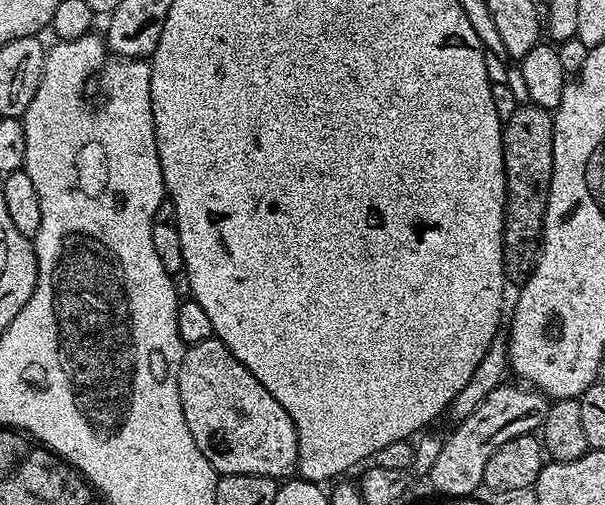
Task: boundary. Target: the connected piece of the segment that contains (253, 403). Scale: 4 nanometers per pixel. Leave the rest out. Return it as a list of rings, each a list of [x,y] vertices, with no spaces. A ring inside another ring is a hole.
[[[211,337],[183,350],[178,388],[188,433],[219,475],[263,475],[282,481],[295,474],[298,438],[292,417],[221,341]]]

